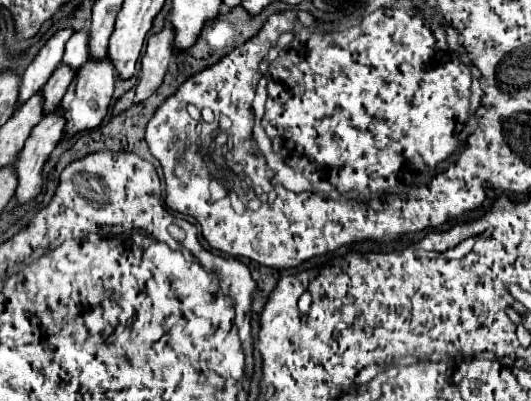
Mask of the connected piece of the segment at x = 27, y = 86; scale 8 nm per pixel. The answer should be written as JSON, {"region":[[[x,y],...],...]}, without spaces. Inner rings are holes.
{"region":[[[63,28],[45,42],[45,46],[39,50],[39,54],[33,58],[33,62],[27,66],[27,70],[23,74],[23,82],[21,82],[21,90],[19,90],[21,92],[19,104],[25,102],[27,98],[31,98],[31,94],[39,92],[39,88],[43,88],[47,78],[61,64],[65,44],[71,36],[73,36],[73,28]]]}

